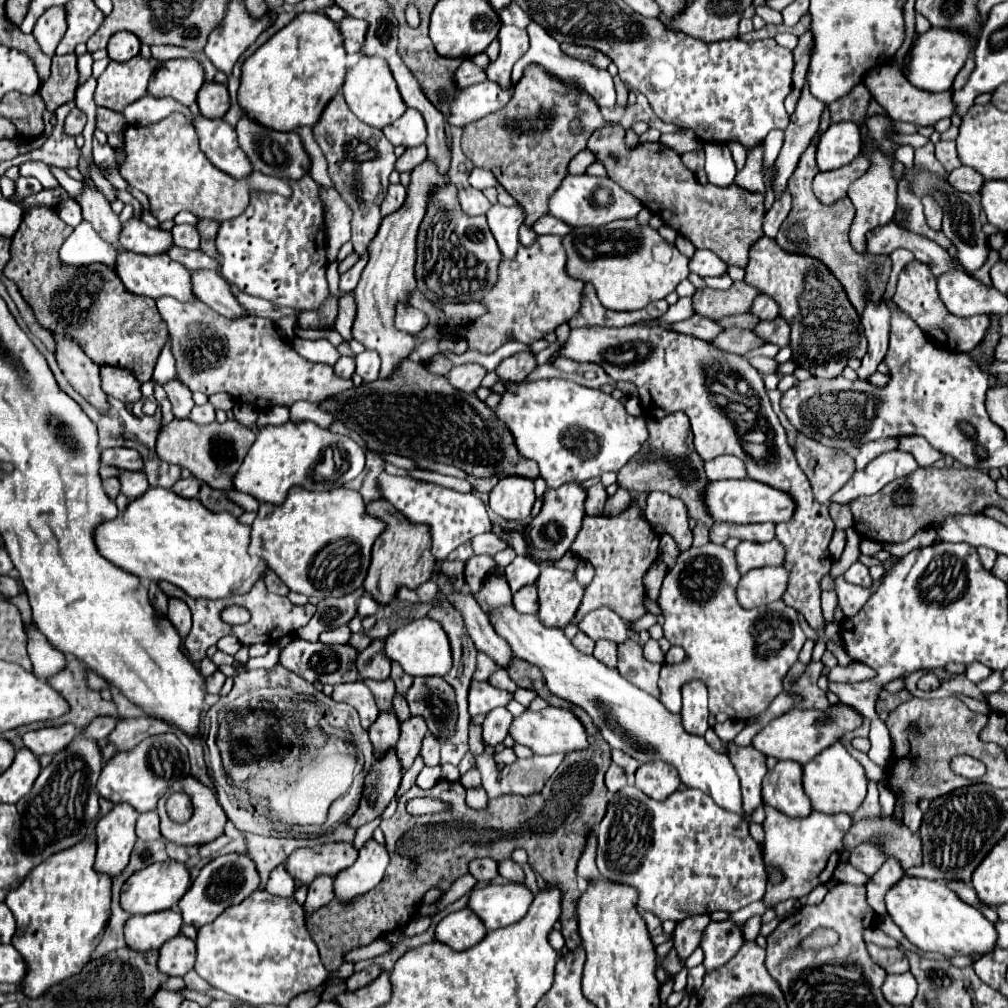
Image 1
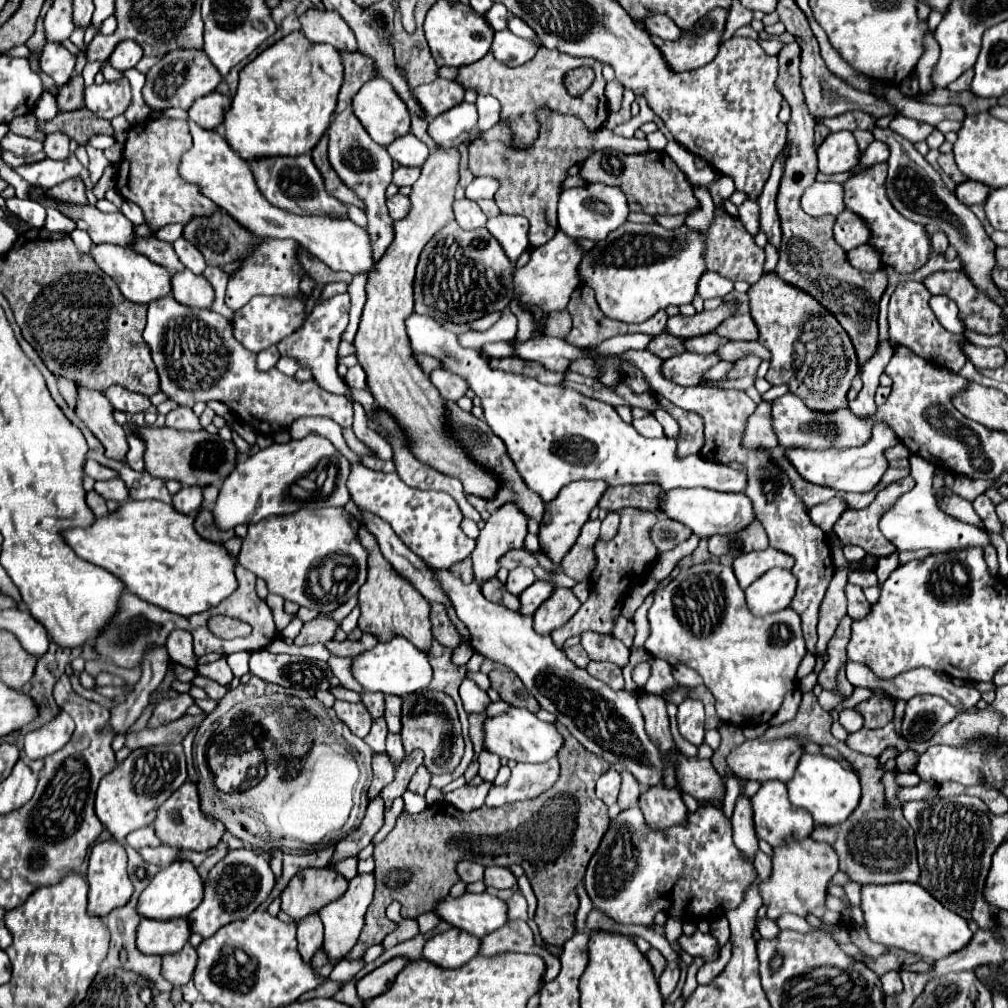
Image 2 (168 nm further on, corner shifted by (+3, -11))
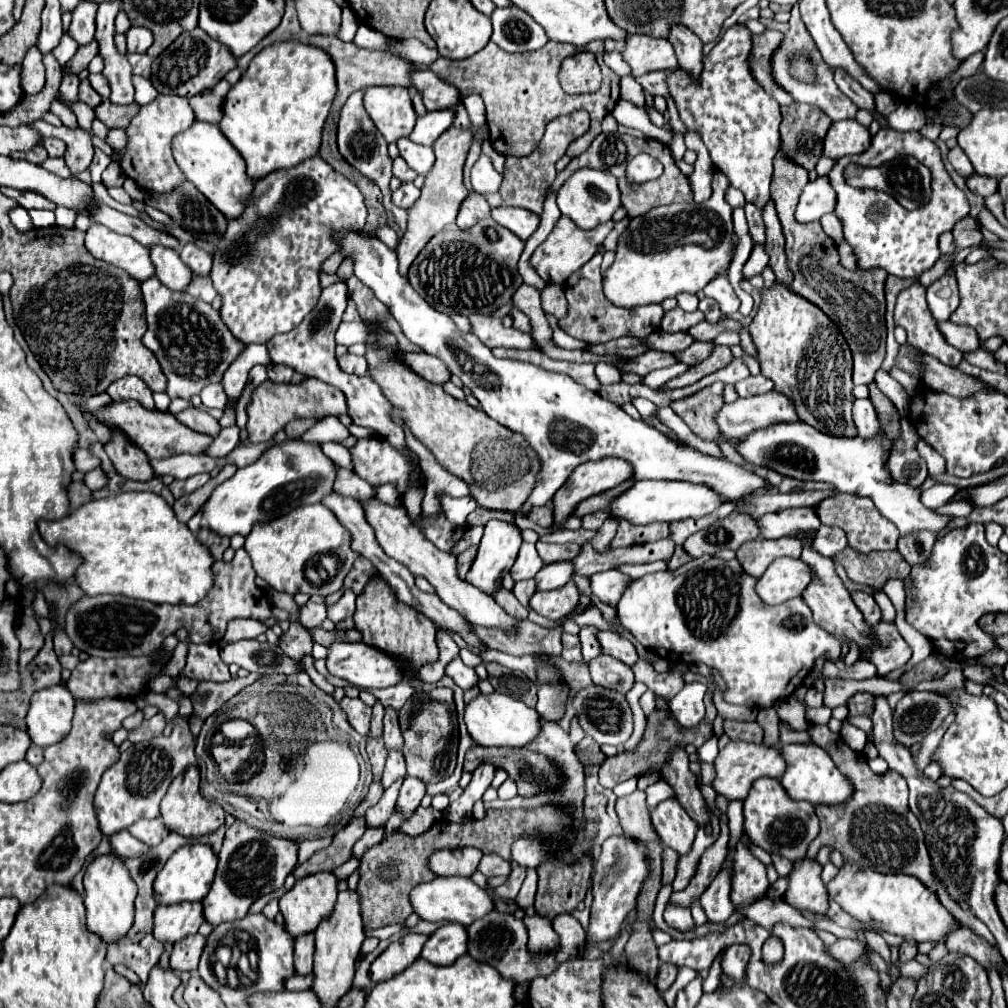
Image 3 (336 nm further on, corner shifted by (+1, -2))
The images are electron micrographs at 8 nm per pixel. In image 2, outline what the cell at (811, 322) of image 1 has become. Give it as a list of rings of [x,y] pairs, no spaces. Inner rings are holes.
[[[775,272],[751,284],[747,296],[751,318],[759,328],[759,342],[771,350],[771,368],[765,380],[773,386],[787,384],[813,410],[831,412],[847,406],[845,384],[857,376],[859,360],[851,338],[835,316],[811,294],[785,284]]]

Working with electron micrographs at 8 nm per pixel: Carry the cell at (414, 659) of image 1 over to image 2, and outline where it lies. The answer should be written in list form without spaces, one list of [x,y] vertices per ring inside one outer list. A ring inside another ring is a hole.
[[[397,636],[391,642],[379,642],[375,648],[353,658],[353,676],[369,692],[405,696],[427,688],[433,680],[433,668],[429,664],[427,652],[415,648],[415,644],[411,644],[407,638]]]

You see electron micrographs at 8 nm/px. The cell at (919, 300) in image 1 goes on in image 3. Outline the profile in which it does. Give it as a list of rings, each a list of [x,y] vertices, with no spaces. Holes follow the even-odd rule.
[[[913,283],[909,289],[901,291],[895,305],[895,323],[907,331],[907,343],[917,347],[923,353],[937,357],[949,367],[957,367],[963,359],[963,353],[943,339],[937,329],[937,321],[927,309],[925,289],[919,283]]]

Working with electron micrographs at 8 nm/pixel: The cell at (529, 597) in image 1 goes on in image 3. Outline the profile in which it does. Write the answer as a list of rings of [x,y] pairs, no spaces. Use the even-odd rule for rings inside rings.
[[[569,561],[561,563],[549,563],[543,565],[543,569],[537,573],[537,589],[549,591],[549,589],[559,589],[565,583],[569,583],[573,577],[573,565]]]

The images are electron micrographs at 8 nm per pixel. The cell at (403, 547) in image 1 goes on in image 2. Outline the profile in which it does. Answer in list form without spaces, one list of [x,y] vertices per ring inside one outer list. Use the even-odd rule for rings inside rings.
[[[361,524],[357,532],[361,544],[369,550],[369,570],[367,570],[367,582],[359,590],[359,628],[363,632],[371,632],[379,636],[379,642],[387,642],[393,636],[403,636],[411,640],[417,648],[427,650],[433,634],[431,634],[431,622],[429,622],[429,602],[409,584],[381,554],[377,538],[367,530],[365,524]]]

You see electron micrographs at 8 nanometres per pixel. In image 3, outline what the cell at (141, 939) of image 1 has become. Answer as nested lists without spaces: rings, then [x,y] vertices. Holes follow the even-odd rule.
[[[179,903],[179,905],[159,905],[155,909],[155,939],[163,943],[175,943],[191,933],[197,933],[203,923],[203,905],[197,903]]]

